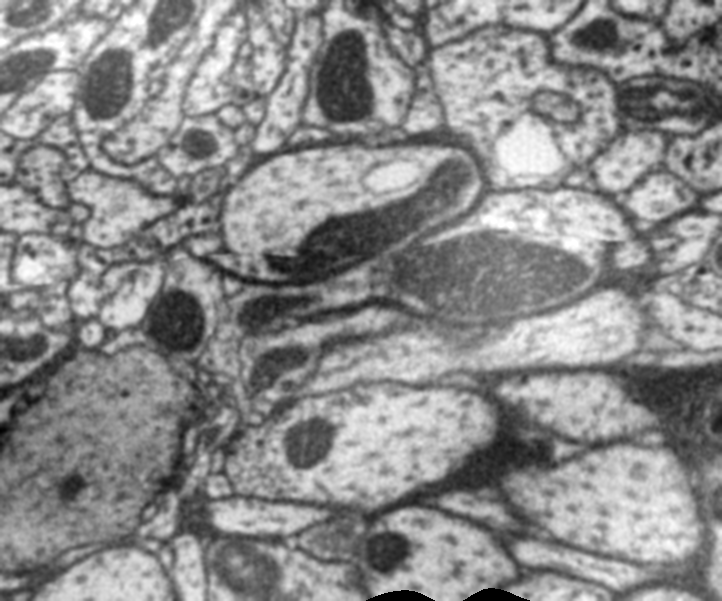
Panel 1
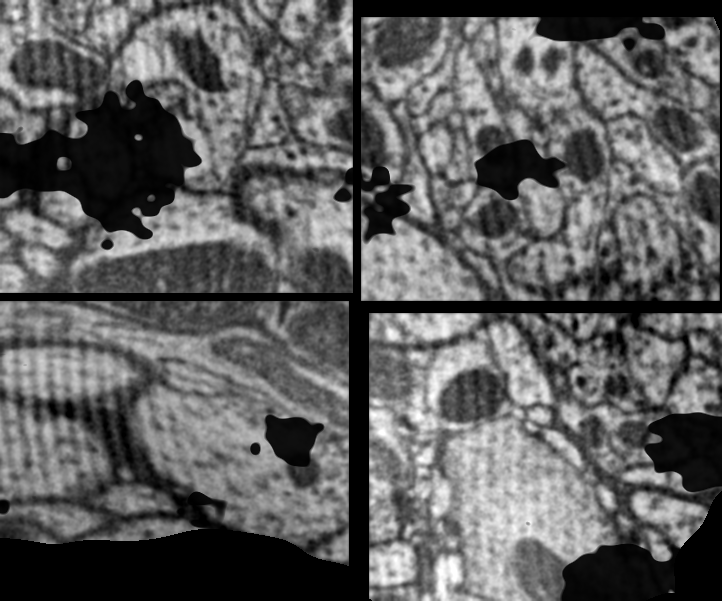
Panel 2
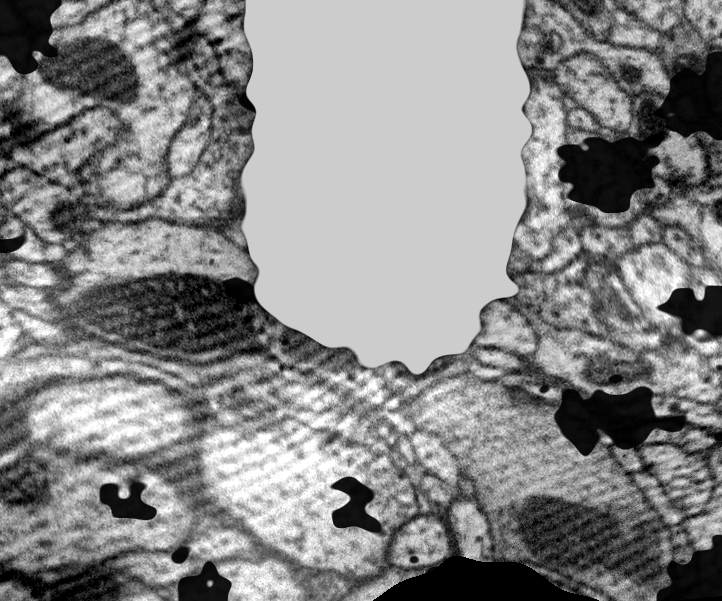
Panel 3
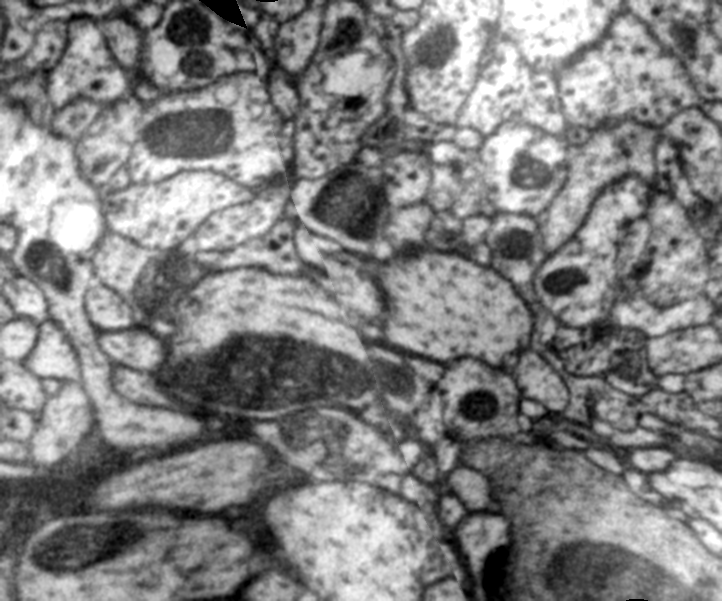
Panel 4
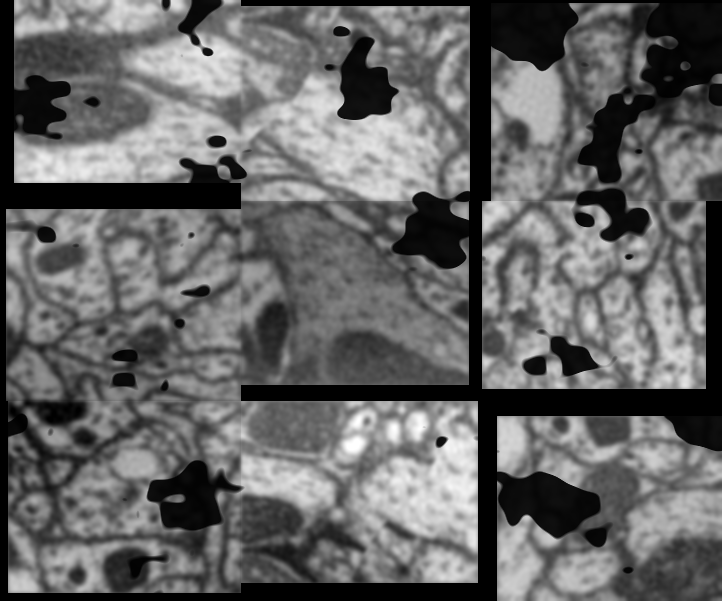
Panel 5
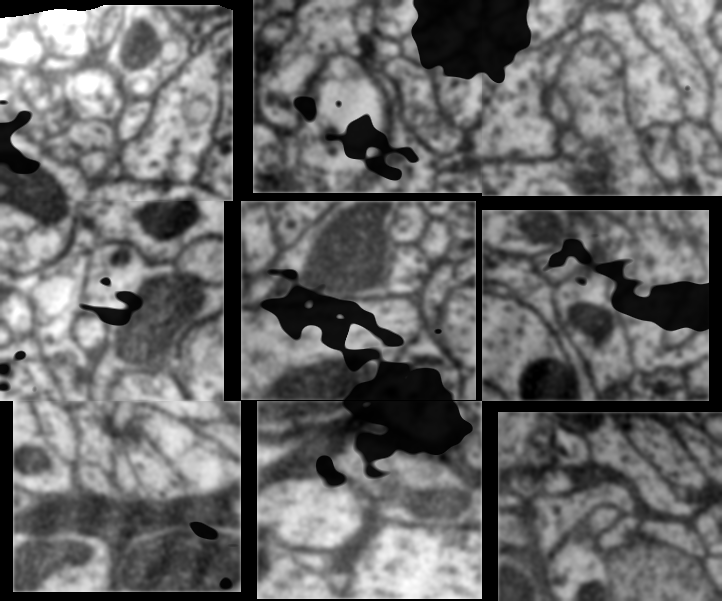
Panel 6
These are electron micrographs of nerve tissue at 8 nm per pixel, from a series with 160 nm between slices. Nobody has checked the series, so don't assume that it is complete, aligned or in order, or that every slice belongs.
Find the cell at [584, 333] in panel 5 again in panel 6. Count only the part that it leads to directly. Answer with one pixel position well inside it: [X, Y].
[659, 143]

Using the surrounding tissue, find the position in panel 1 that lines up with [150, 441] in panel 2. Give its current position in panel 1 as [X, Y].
[442, 448]

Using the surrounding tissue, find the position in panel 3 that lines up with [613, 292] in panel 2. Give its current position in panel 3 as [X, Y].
[583, 215]

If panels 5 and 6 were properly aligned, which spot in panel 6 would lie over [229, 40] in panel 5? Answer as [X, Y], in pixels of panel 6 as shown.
[296, 478]

